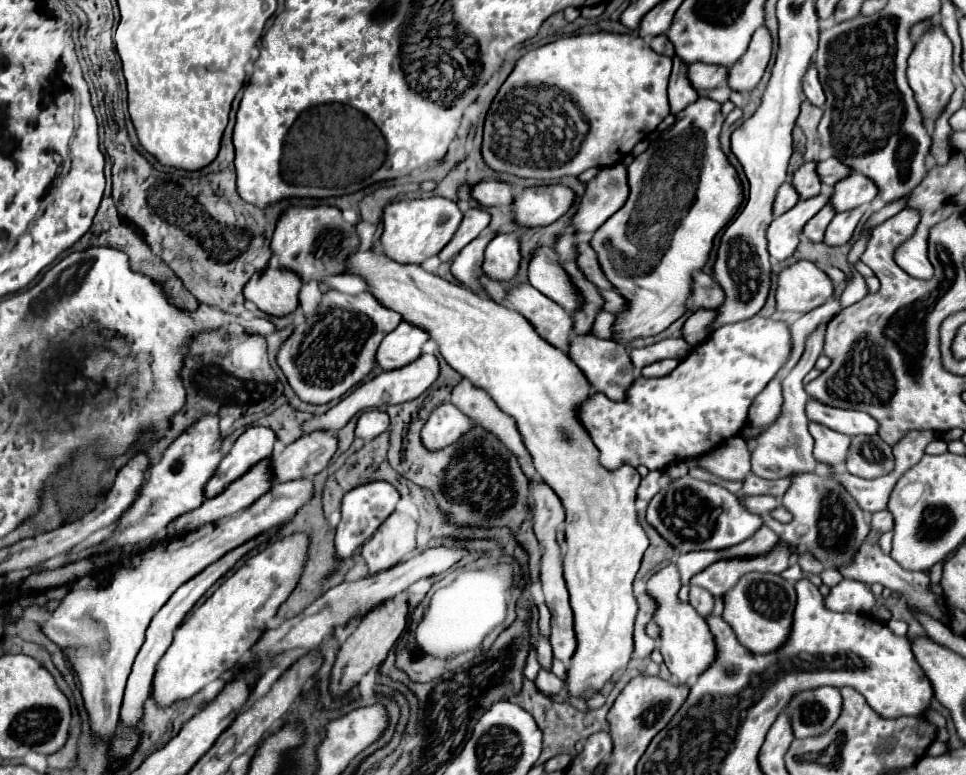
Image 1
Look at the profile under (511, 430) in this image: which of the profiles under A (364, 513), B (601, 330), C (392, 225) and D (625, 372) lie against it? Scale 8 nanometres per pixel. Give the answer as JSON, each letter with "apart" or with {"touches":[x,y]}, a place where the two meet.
{"A":"apart","B":"apart","C":{"touches":[508,414]},"D":"apart"}

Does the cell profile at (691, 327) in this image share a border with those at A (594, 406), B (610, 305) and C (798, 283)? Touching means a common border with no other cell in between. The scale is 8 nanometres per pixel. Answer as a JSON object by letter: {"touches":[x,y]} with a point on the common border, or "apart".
{"A":{"touches":[703,340]},"B":"apart","C":"apart"}

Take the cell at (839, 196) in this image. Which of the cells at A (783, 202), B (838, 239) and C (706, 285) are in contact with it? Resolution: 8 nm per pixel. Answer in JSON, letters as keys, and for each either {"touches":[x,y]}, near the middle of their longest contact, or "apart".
{"A":"apart","B":{"touches":[847,210]},"C":"apart"}

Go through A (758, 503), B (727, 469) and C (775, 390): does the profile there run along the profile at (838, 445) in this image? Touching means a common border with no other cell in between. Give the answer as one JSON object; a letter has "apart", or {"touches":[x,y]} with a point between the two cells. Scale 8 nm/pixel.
{"A":"apart","B":"apart","C":"apart"}

